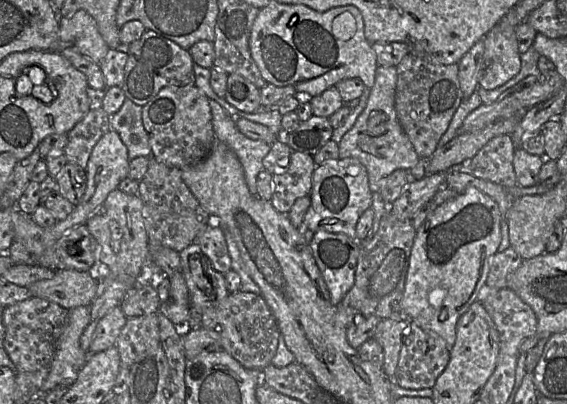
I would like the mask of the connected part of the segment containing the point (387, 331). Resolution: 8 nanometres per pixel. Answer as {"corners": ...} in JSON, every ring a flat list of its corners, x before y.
{"corners":[[381,319,373,338,382,346,384,353,383,372,394,378,408,320]]}

